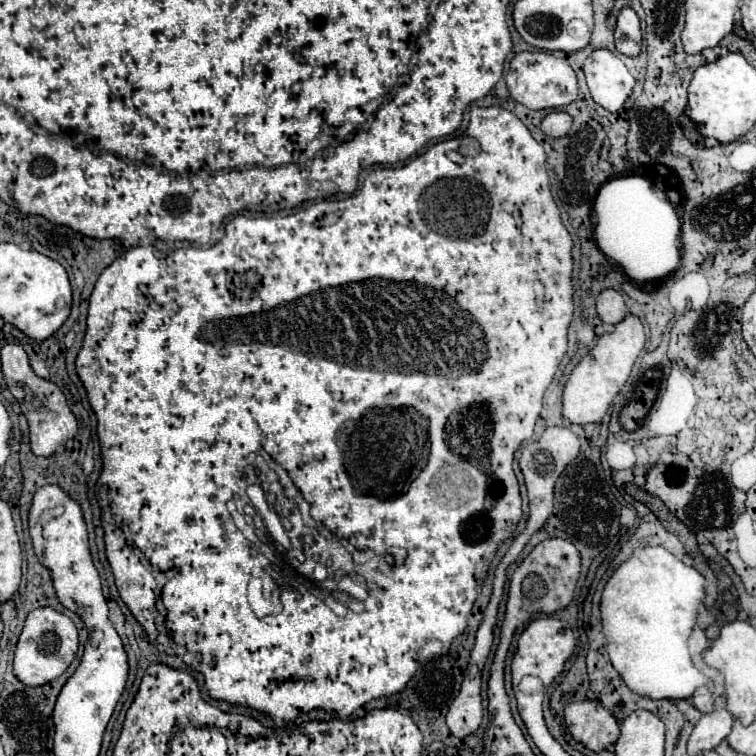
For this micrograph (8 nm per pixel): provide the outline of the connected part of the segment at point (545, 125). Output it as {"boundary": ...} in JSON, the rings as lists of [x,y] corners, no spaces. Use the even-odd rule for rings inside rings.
{"boundary":[[[560,110],[550,112],[544,120],[542,120],[542,132],[548,136],[564,136],[572,126],[572,116]]]}

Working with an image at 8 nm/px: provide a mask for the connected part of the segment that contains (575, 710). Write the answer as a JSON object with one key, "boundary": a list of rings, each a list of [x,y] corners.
{"boundary":[[[598,700],[568,704],[564,708],[564,718],[572,738],[594,752],[612,746],[620,736],[618,722]]]}

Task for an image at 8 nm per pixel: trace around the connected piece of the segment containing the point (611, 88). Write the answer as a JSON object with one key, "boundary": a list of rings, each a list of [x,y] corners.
{"boundary":[[[606,48],[592,50],[584,62],[584,74],[592,100],[608,112],[620,110],[634,88],[634,78],[624,62]]]}

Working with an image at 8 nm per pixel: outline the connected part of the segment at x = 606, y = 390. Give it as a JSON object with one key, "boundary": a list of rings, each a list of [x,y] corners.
{"boundary":[[[626,314],[626,318],[614,326],[614,332],[602,334],[596,346],[588,354],[584,354],[576,368],[570,372],[564,384],[562,416],[570,424],[600,422],[602,416],[608,412],[614,396],[622,390],[622,386],[630,378],[632,366],[642,348],[644,348],[644,326],[638,316]]]}

